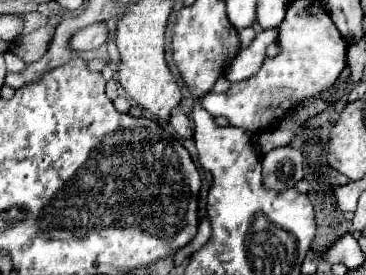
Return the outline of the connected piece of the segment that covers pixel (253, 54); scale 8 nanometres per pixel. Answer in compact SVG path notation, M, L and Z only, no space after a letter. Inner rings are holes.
M268 29L268 31L260 31L254 39L254 43L246 49L242 49L236 59L232 61L232 67L228 69L230 73L226 73L228 81L246 81L252 77L254 71L258 71L258 67L262 67L262 61L266 59L266 49L270 43L274 43L278 37L278 29Z

